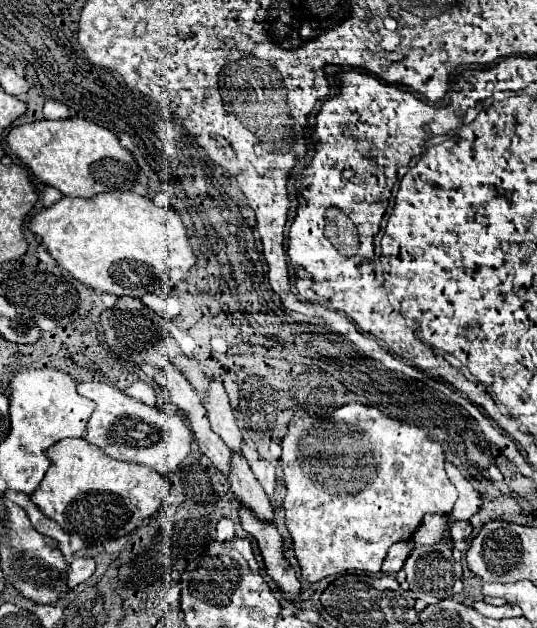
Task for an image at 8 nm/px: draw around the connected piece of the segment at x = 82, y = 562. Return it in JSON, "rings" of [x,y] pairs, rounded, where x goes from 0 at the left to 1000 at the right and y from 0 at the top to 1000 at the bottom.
{"rings":[[[140,887],[125,909],[125,935],[143,935],[147,928],[162,925],[177,909],[177,893],[169,887]]]}

